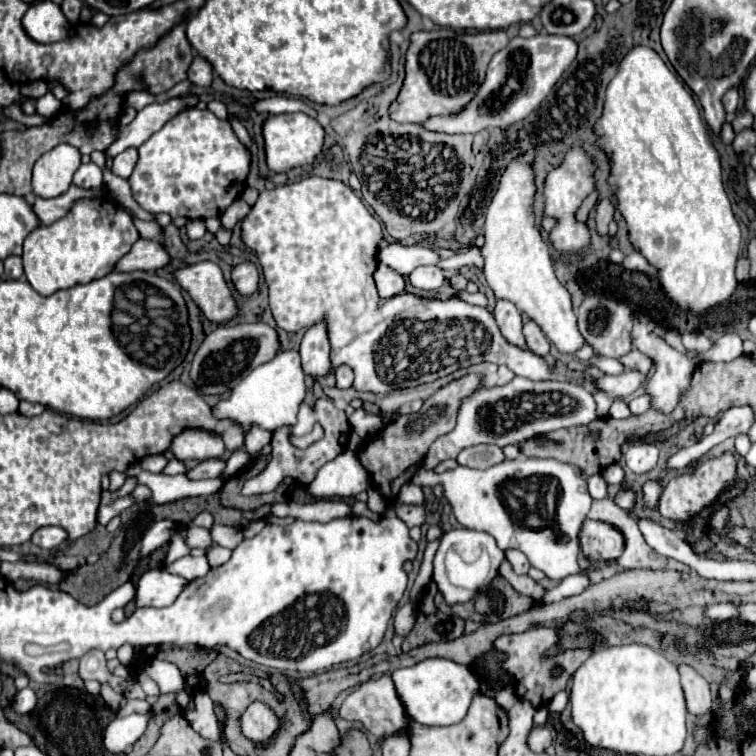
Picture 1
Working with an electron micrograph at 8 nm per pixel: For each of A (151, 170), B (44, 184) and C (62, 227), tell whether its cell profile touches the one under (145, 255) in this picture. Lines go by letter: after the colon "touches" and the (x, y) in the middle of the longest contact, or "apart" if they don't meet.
A: apart
B: apart
C: touches (125, 254)

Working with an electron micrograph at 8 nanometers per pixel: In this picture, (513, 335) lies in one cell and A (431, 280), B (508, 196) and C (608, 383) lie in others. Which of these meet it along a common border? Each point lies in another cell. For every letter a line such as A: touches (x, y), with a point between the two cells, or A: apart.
A: apart
B: touches (514, 305)
C: apart

